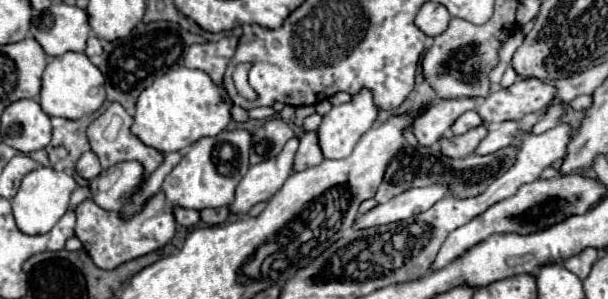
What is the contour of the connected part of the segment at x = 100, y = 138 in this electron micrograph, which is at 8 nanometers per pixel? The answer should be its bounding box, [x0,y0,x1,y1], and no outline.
[87,103,163,179]

